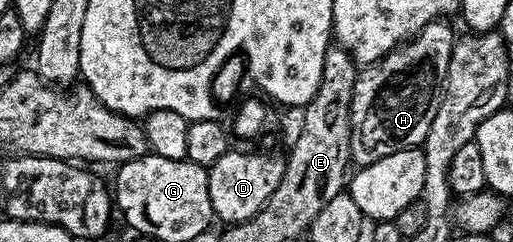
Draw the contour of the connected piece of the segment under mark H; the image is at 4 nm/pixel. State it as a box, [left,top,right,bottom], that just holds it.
[350,24,456,165]

